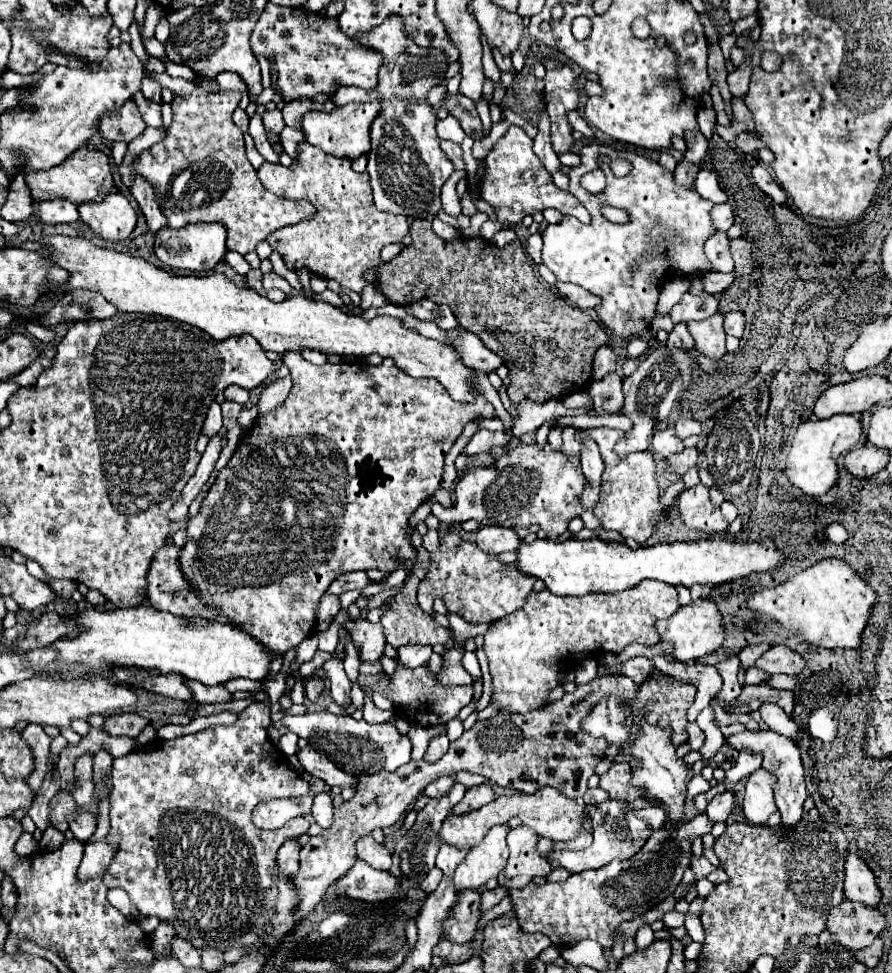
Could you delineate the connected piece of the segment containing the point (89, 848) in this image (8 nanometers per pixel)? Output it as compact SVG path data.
M101 839L97 843L87 843L85 845L85 855L77 871L79 881L89 881L103 877L107 871L107 865L111 865L115 857L115 845L111 845L107 839Z

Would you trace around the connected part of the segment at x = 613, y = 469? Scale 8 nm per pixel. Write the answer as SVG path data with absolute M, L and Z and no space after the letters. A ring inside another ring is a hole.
M599 427L599 429L587 429L583 431L585 435L591 435L599 449L601 449L601 457L605 461L605 473L603 473L603 481L601 481L601 497L597 501L597 505L593 507L595 517L601 521L603 529L613 529L619 531L621 537L631 537L637 543L647 541L655 527L651 525L651 517L655 513L655 509L659 507L659 483L655 477L655 461L649 455L627 455L625 459L615 457L613 453L613 445L623 437L623 431L617 429L609 429L609 427Z

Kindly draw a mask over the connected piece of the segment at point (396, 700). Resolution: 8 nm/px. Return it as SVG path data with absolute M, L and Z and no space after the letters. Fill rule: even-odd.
M395 659L397 667L393 674L388 675L384 671L377 673L377 675L359 675L359 687L363 691L377 691L384 695L395 705L395 709L401 709L403 717L407 721L413 721L417 725L429 727L429 725L441 725L451 721L465 705L471 703L473 699L473 687L457 686L457 687L443 687L434 675L428 664L424 664L415 669L404 667L400 660ZM385 677L389 680L385 682ZM409 705L419 705L417 709L409 709Z

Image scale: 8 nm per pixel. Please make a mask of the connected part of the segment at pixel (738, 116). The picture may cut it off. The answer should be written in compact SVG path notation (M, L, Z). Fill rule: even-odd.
M731 97L731 109L733 109L733 113L731 113L731 119L733 121L753 121L751 111L747 109L747 105L745 105L743 99Z

